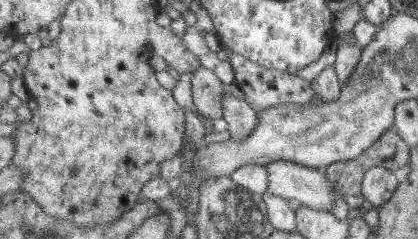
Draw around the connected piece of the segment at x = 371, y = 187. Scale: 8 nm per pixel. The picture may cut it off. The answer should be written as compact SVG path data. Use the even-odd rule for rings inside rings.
M385 164L367 170L362 182L362 193L368 205L383 206L401 185L395 174Z

